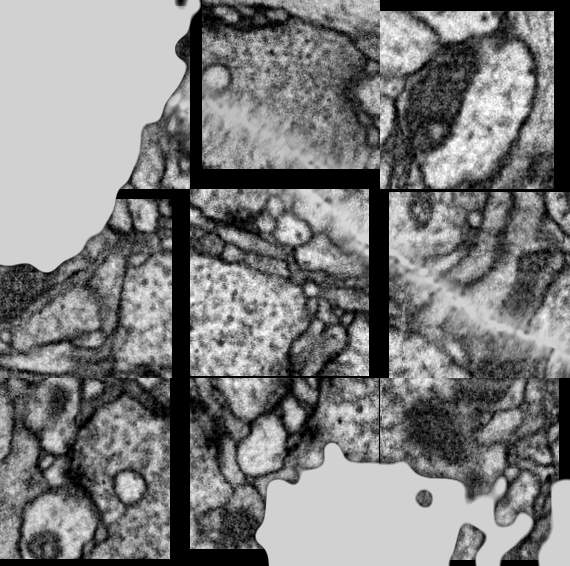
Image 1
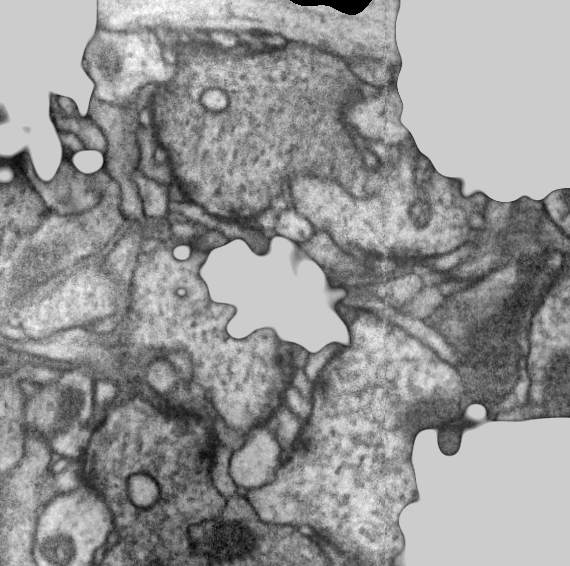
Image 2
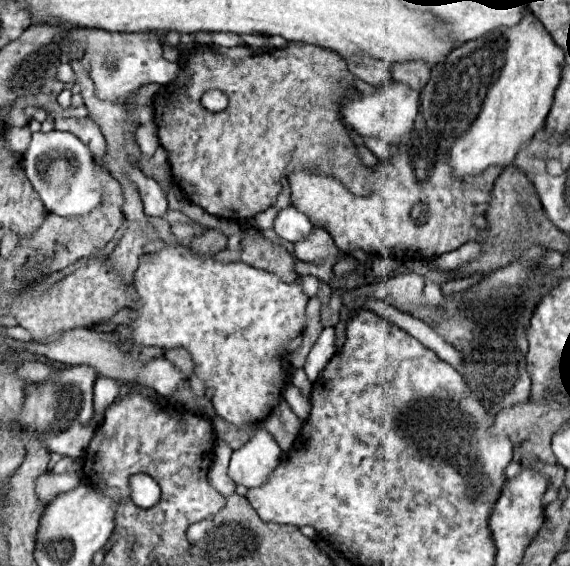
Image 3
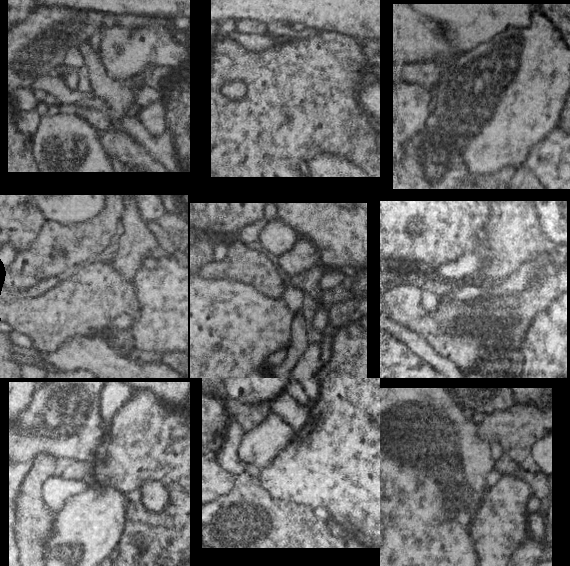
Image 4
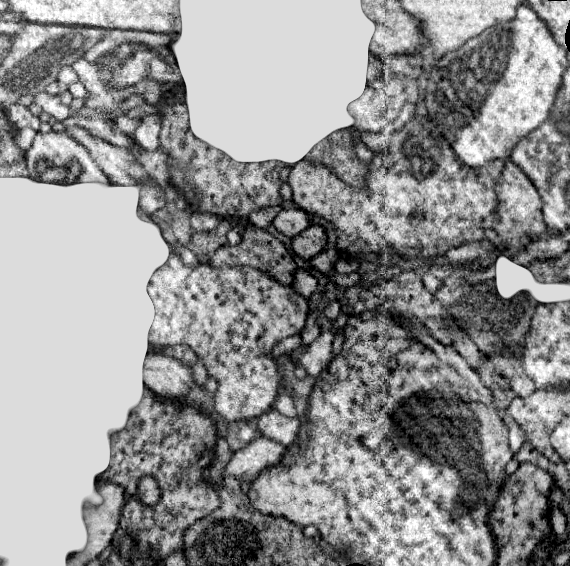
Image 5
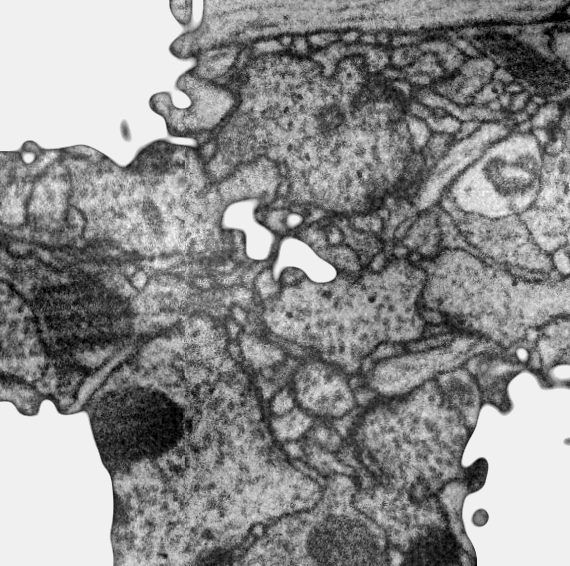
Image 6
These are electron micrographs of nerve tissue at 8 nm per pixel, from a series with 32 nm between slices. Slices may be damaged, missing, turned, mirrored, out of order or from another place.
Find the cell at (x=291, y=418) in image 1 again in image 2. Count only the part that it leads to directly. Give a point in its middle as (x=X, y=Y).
(x=290, y=425)

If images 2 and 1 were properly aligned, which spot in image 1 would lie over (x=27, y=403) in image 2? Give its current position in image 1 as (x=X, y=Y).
(x=15, y=400)

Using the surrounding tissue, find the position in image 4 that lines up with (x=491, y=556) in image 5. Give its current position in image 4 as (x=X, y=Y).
(x=472, y=565)

